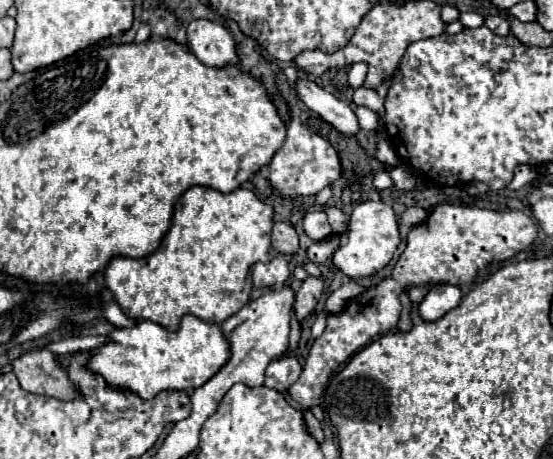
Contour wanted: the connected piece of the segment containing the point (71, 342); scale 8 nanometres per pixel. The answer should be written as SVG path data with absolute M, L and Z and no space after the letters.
M65 337L61 341L45 345L45 349L55 355L63 355L69 351L85 351L89 347L97 347L97 343L101 343L101 337Z

